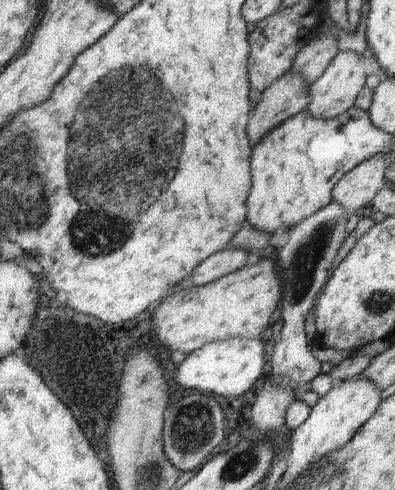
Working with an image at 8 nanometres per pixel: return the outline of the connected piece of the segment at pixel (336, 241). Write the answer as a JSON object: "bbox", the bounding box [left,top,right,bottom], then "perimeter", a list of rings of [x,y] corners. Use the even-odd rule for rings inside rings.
{"bbox":[266,201,348,391],"perimeter":[[[331,201],[318,212],[292,225],[284,245],[271,252],[279,271],[281,299],[278,318],[282,319],[282,328],[279,341],[272,347],[271,371],[266,373],[270,384],[296,391],[320,373],[321,362],[311,356],[307,348],[309,343],[305,339],[303,321],[312,307],[315,294],[327,281],[327,269],[347,236],[345,223],[348,217],[347,210]]]}

